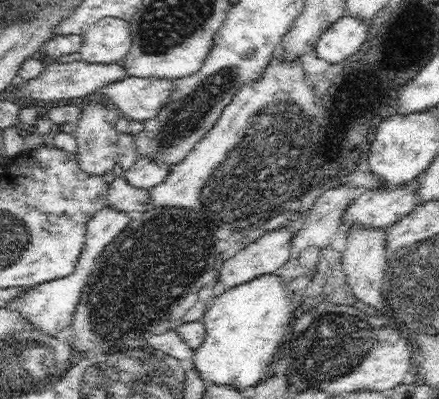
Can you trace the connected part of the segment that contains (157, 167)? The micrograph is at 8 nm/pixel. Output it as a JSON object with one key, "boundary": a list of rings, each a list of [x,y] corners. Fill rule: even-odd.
{"boundary":[[[138,155],[135,165],[126,169],[123,174],[133,187],[150,190],[155,185],[163,183],[170,171],[168,165],[161,165],[148,157]]]}

